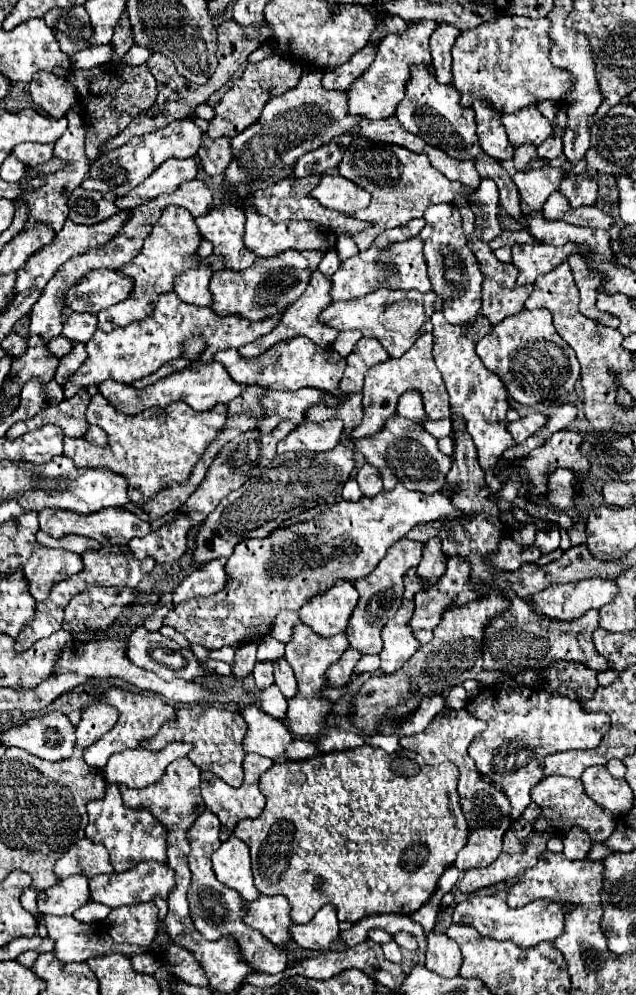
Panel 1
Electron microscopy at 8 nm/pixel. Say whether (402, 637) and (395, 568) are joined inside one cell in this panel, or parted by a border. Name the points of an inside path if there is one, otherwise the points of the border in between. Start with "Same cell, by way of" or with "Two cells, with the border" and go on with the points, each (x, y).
Two cells, with the border (382, 632), (387, 622), (393, 619), (397, 610), (401, 607), (404, 592), (403, 576), (405, 572), (409, 568), (415, 567)

